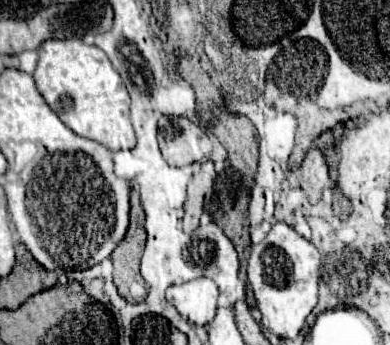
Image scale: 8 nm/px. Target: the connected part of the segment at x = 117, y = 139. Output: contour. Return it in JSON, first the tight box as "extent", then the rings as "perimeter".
{"extent":[33,40,135,150],"perimeter":[[[45,40],[39,46],[39,62],[37,62],[37,70],[33,78],[35,78],[39,94],[45,98],[49,108],[75,134],[95,140],[107,146],[109,150],[129,150],[135,146],[135,132],[129,120],[129,94],[121,76],[111,66],[103,50],[99,50],[97,46],[83,44],[81,40]]]}

